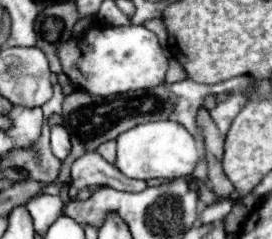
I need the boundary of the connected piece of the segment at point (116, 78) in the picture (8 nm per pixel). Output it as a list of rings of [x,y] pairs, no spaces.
[[[111,26],[91,28],[83,38],[71,38],[59,46],[63,72],[75,88],[97,96],[121,94],[135,90],[149,90],[165,82],[167,58],[157,42],[157,36],[145,26]]]

